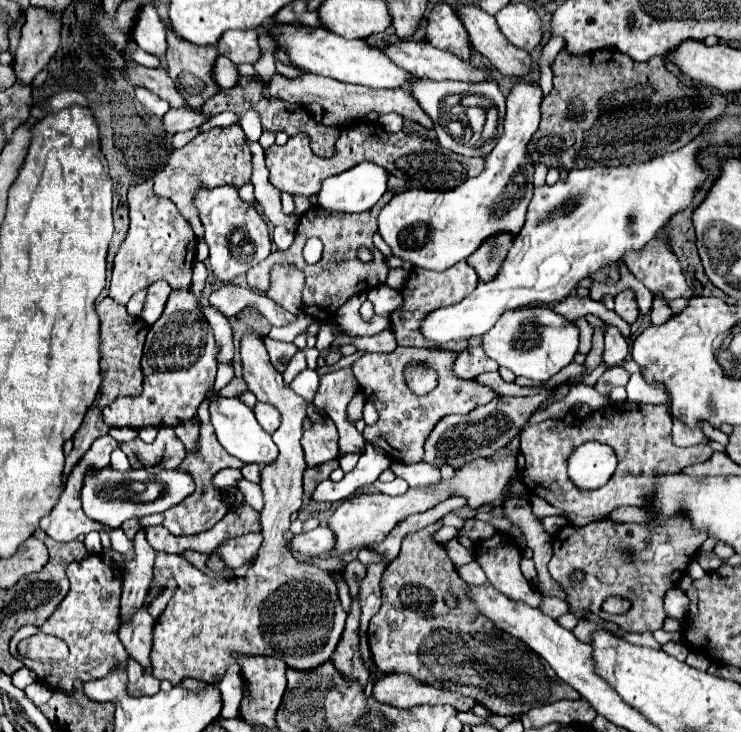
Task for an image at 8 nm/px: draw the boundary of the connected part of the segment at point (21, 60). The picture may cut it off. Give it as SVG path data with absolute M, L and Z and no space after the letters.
M29 6L21 28L21 42L15 56L15 76L25 84L47 68L51 56L59 48L63 30L63 12Z

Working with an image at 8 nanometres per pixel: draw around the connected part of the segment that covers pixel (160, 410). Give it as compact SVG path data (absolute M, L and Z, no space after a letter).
M173 290L161 318L151 324L143 352L143 394L139 398L117 398L103 408L103 422L111 428L175 428L193 420L217 374L219 346L211 324L197 306L191 290Z

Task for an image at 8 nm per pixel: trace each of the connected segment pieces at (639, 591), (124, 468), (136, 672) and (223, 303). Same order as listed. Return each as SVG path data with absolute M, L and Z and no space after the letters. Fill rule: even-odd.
M681 516L669 518L655 530L643 524L615 524L609 520L591 522L581 528L565 526L553 536L553 558L548 563L548 570L555 580L563 574L570 576L573 570L585 572L583 584L565 586L567 602L575 614L583 616L585 610L591 610L603 620L623 626L627 632L655 632L661 628L661 620L665 620L663 594L677 586L679 578L683 578L687 570L687 564L693 560L693 552L699 550L703 542L705 538L691 532L691 526ZM623 550L631 550L633 558L627 560L621 554ZM609 596L627 598L633 606L627 614L611 616L601 608Z
M115 450L115 452L111 454L111 466L113 466L117 472L131 472L131 470L133 470L123 450Z
M129 658L127 674L129 674L129 694L131 696L151 696L159 692L161 682L153 674L149 674L141 664L137 664L135 658Z
M223 284L221 288L217 288L209 296L209 302L211 302L211 306L215 306L219 312L223 312L229 318L229 316L235 316L237 312L241 312L245 308L263 310L267 306L269 298L265 298L265 294L259 294L247 286Z

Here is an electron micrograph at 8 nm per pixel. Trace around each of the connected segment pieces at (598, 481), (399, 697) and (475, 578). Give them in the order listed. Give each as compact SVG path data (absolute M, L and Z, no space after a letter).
M587 442L575 448L567 460L567 472L575 488L589 492L607 484L617 468L615 450L607 444Z
M405 674L379 676L373 684L373 696L375 700L397 708L415 708L419 704L449 704L459 712L469 712L475 706L473 698L457 692L435 690Z
M475 560L469 562L469 564L459 566L457 572L459 572L459 578L465 580L467 584L481 584L481 582L487 580L487 578L485 578L485 572L479 568L479 564L477 564Z

